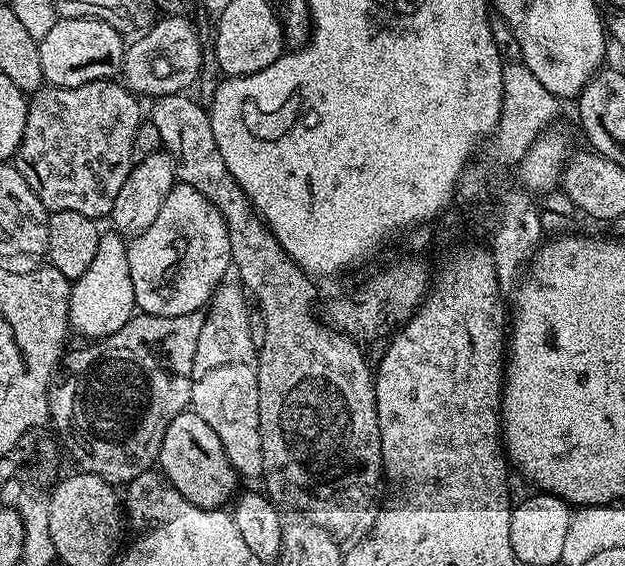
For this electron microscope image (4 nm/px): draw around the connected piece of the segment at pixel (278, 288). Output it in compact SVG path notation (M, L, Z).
M187 93L167 94L164 98L157 98L151 103L152 114L150 121L154 124L154 128L158 128L158 136L160 137L160 145L167 153L171 154L172 161L176 164L176 177L183 185L190 188L198 188L198 192L202 192L202 196L206 196L206 200L210 200L210 204L214 204L214 208L218 208L218 212L222 216L222 220L228 229L230 236L230 256L232 257L232 266L234 270L240 273L239 281L243 283L249 291L256 290L256 298L260 301L259 313L266 324L266 340L258 347L260 359L258 360L258 412L260 413L260 435L262 436L262 475L263 489L266 491L268 498L276 494L277 507L283 508L288 512L299 512L305 519L311 521L314 525L332 526L332 530L336 530L336 526L340 526L340 530L352 530L352 526L358 528L358 535L367 534L368 527L371 526L374 517L374 509L372 510L372 501L376 498L376 485L382 482L382 467L384 461L380 455L380 429L378 428L378 416L376 415L376 388L374 385L374 374L368 370L368 362L364 359L364 354L355 346L353 339L349 335L333 328L327 321L318 319L312 315L312 309L316 306L316 286L311 282L309 275L296 265L294 259L280 247L278 240L273 236L272 229L268 227L268 223L264 221L259 212L252 206L251 200L246 196L246 192L238 184L238 180L234 180L234 176L230 176L230 168L226 168L226 160L222 160L222 152L218 152L218 140L214 140L214 128L212 127L212 119L209 111L204 110L192 98L187 98Z

